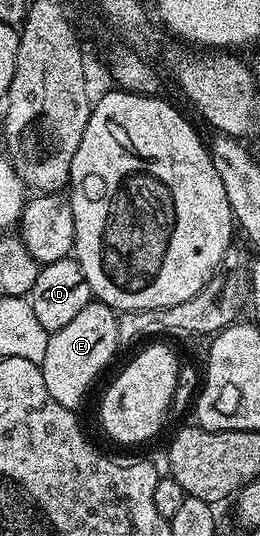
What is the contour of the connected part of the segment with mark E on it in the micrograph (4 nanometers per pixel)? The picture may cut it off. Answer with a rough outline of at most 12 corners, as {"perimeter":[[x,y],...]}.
{"perimeter":[[98,301],[48,334],[49,397],[78,412],[120,346],[119,315]]}

